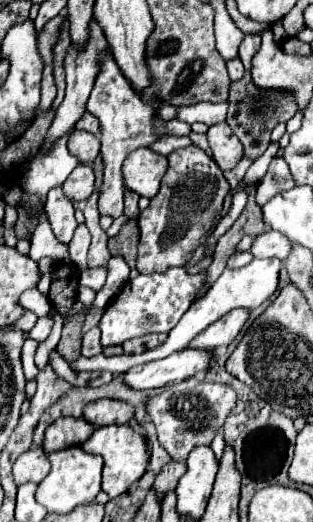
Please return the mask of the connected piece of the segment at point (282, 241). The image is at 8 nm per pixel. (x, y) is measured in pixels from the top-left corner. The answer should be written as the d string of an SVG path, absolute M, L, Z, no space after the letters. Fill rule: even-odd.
M268 231L268 233L262 233L262 235L256 237L250 253L254 257L278 257L278 259L284 261L290 255L292 245L294 243L284 233Z

